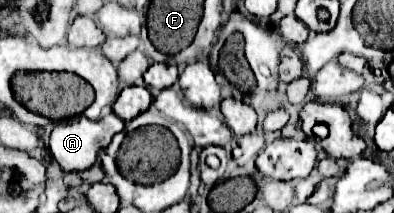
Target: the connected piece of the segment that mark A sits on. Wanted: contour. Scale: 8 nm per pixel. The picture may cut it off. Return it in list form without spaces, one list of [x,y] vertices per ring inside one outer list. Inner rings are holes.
[[[84,114],[82,116],[74,116],[68,120],[62,120],[54,126],[52,134],[50,134],[50,152],[52,158],[60,164],[60,168],[64,172],[72,172],[72,170],[86,170],[96,162],[96,154],[100,148],[104,148],[106,144],[110,144],[112,136],[116,132],[120,132],[124,128],[124,122],[114,114],[106,114],[100,120],[90,120]]]

